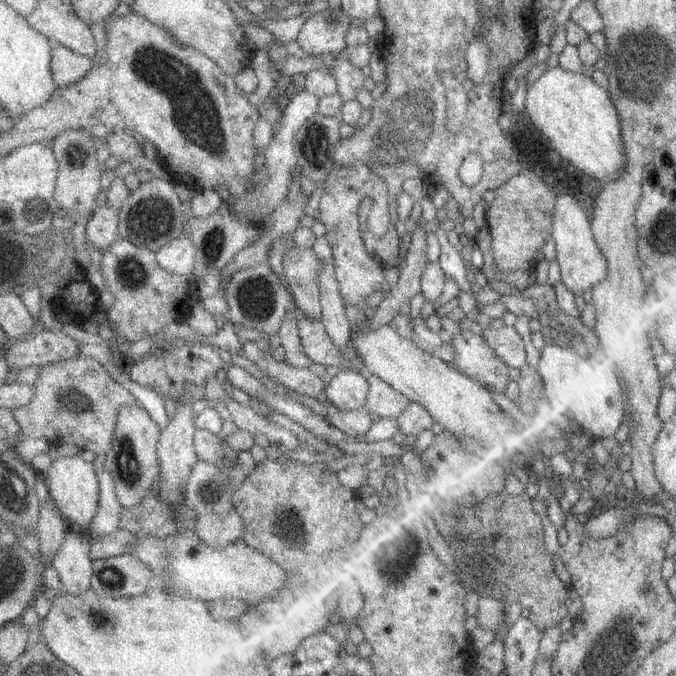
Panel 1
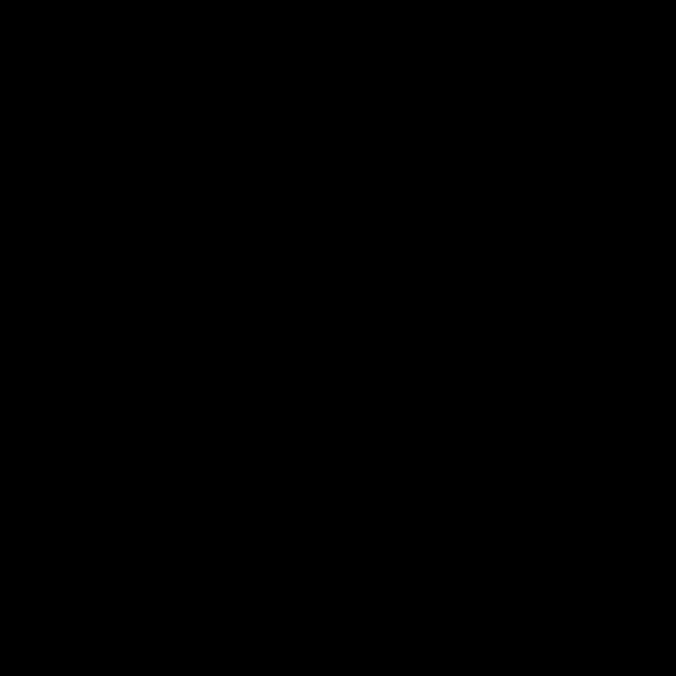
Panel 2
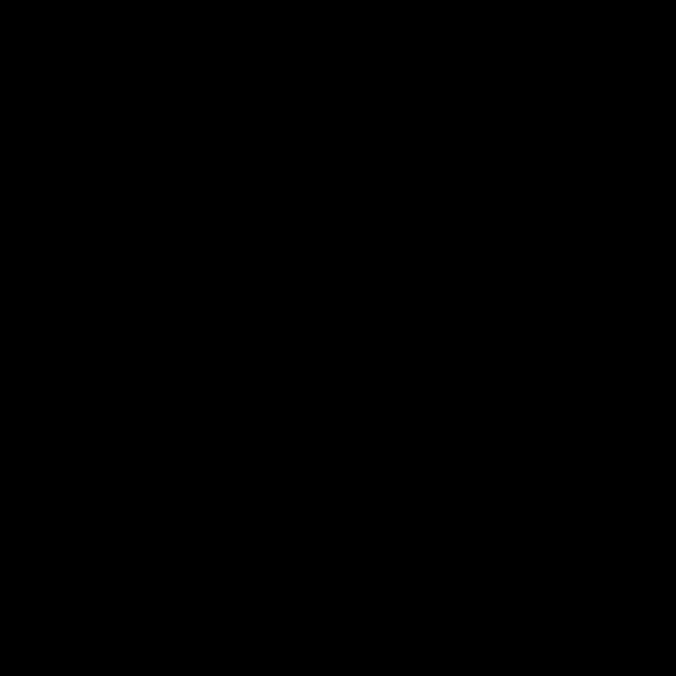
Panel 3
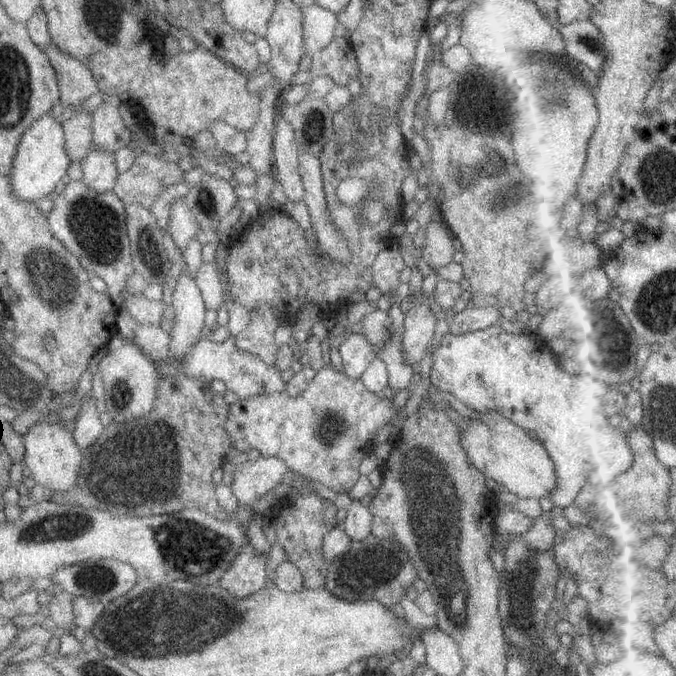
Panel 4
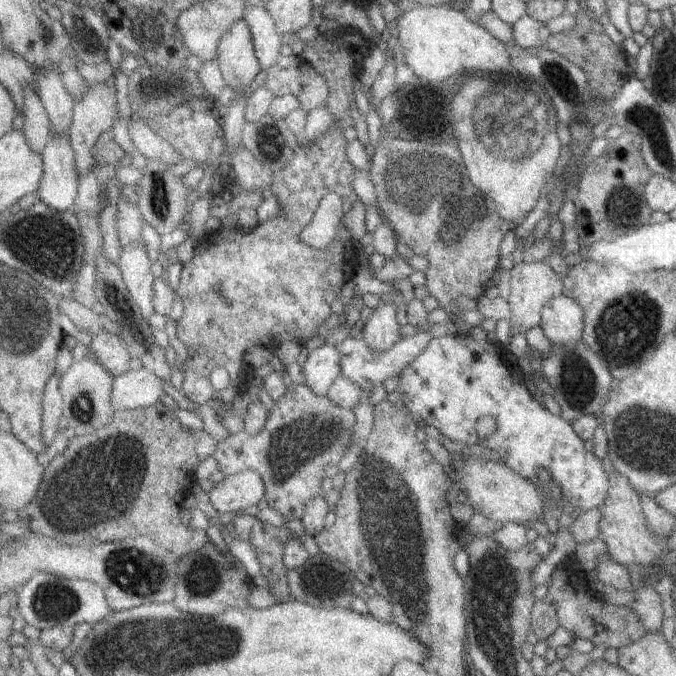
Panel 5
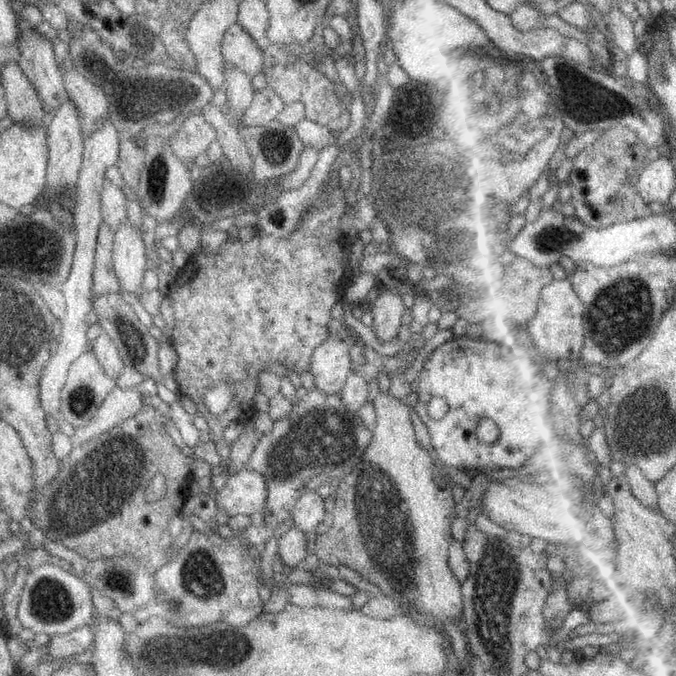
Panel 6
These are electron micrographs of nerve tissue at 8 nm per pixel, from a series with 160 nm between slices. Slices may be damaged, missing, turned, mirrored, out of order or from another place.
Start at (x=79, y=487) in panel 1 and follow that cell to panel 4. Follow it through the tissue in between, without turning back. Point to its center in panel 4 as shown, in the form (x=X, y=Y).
(x=55, y=461)

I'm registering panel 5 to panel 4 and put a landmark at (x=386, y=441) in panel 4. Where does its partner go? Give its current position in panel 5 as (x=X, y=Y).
(x=351, y=460)

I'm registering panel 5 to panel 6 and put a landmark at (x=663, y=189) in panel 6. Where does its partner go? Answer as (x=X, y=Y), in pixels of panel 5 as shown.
(x=665, y=196)

